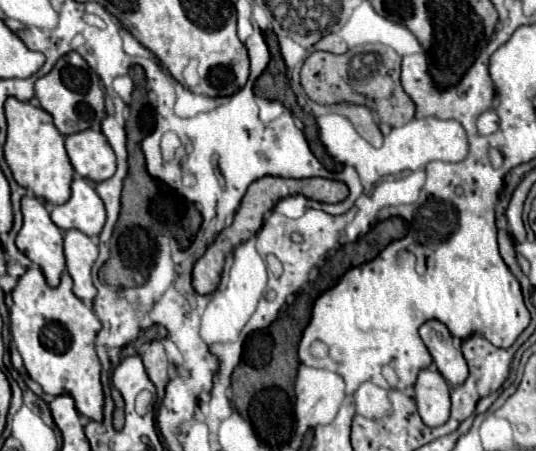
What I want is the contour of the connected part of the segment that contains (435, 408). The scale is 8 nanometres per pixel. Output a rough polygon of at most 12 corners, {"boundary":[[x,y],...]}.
{"boundary":[[435,368],[419,372],[415,402],[427,426],[449,420],[449,384]]}

